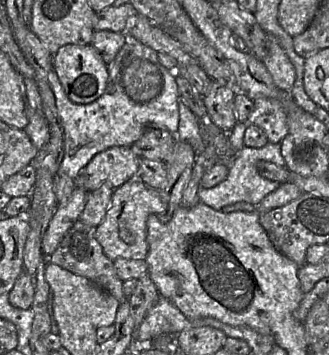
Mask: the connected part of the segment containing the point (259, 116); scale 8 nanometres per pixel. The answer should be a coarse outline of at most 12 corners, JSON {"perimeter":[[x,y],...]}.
{"perimeter":[[259,98],[246,123],[270,143],[288,133],[282,103]]}

